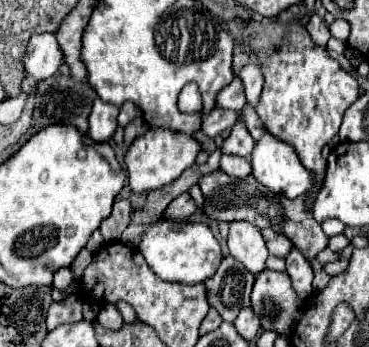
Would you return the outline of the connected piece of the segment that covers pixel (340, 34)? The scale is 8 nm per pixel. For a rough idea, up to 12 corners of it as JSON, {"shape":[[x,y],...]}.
{"shape":[[334,20],[330,26],[334,38],[346,42],[350,24],[346,20]]}

